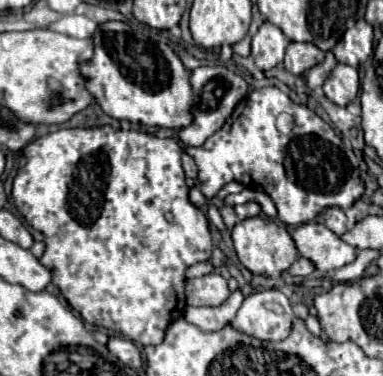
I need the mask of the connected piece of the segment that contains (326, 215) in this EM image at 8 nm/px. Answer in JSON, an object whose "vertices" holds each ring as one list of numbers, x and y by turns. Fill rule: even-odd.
{"vertices":[[339,207,325,209,323,211,323,221,325,221,325,227,329,227,337,235,345,233,345,229,347,229,347,217,345,217,345,213]]}

